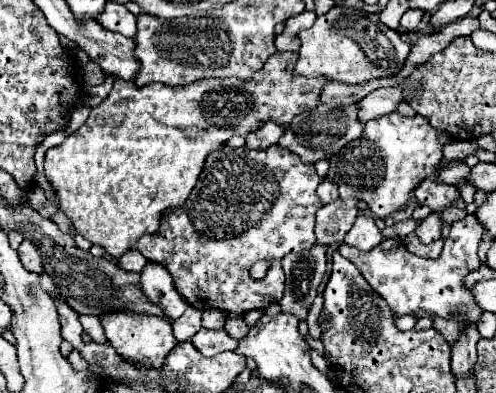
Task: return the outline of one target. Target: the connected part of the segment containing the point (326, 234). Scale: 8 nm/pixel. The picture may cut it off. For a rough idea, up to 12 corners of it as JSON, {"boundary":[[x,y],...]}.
{"boundary":[[337,198],[317,212],[319,244],[341,244],[359,200]]}

